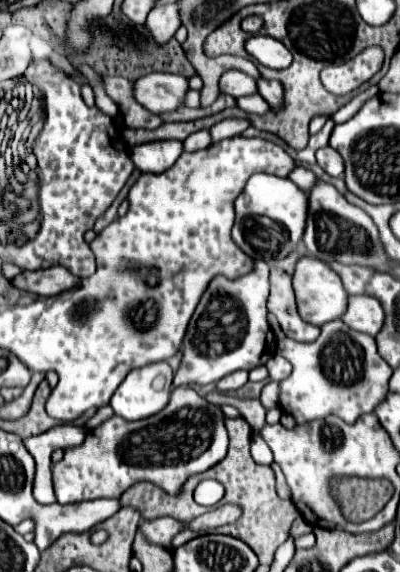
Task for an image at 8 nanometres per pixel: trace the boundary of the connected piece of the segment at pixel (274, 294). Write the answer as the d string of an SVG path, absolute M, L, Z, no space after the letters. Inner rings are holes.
M271 266L271 294L267 302L267 310L275 314L283 332L297 342L313 342L319 336L319 328L305 322L299 316L295 290L293 290L293 274L283 268Z

